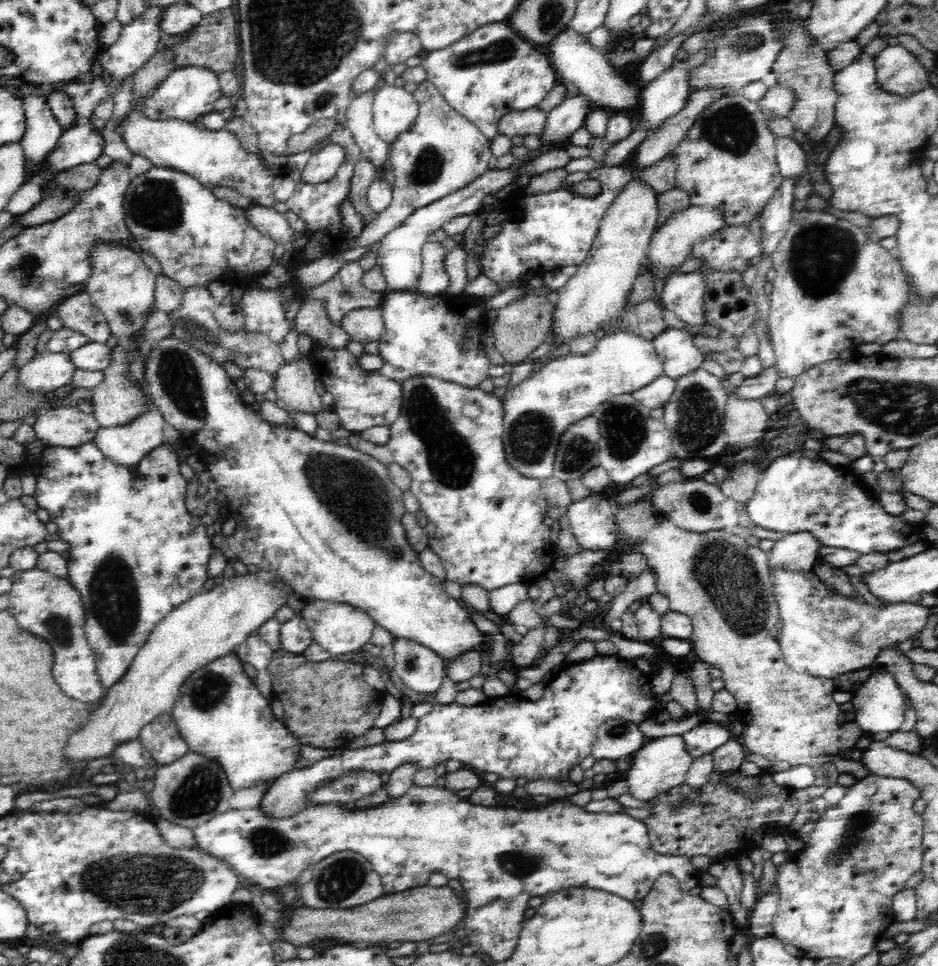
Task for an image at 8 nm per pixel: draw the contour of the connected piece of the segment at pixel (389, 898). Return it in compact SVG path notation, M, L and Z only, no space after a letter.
M419 886L399 893L384 894L376 900L352 908L300 908L294 909L292 920L288 920L282 928L282 938L297 946L324 944L352 944L356 940L372 942L374 945L390 942L420 942L433 939L455 929L458 921L462 921L467 910L466 892L463 895L450 886Z

